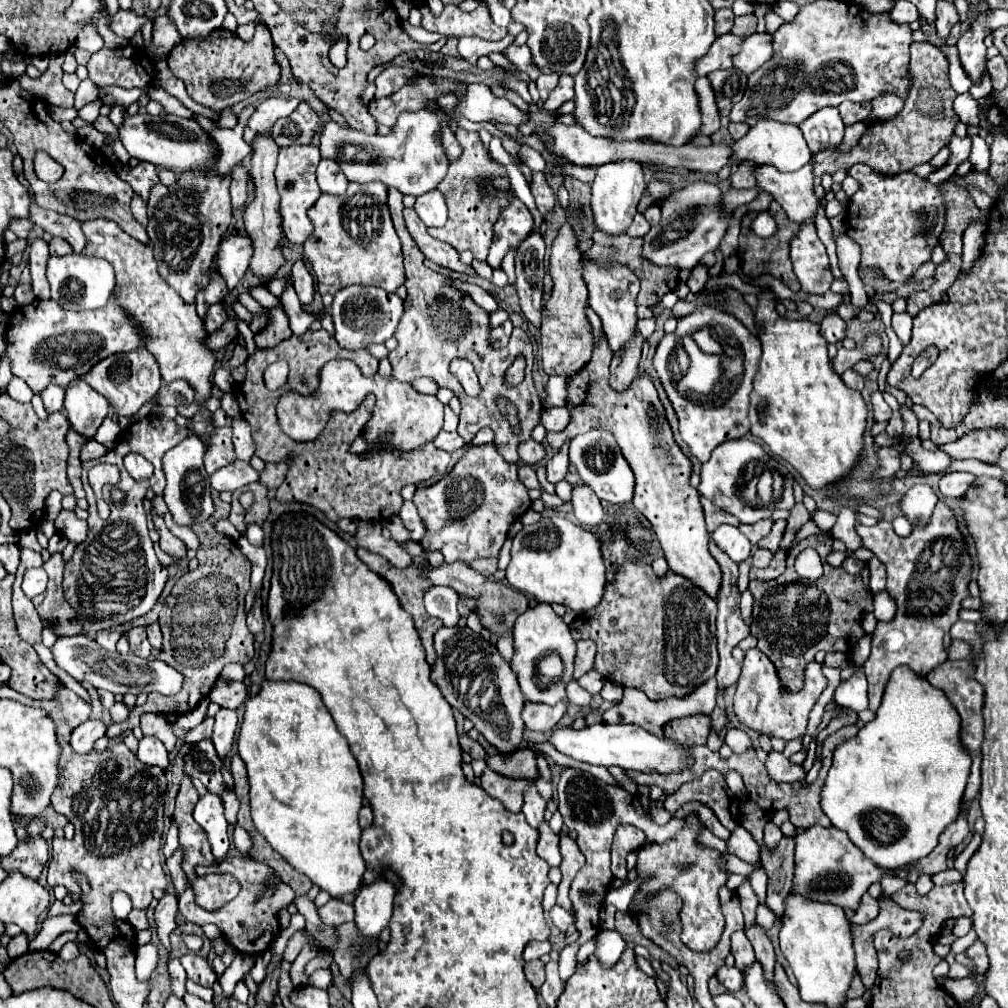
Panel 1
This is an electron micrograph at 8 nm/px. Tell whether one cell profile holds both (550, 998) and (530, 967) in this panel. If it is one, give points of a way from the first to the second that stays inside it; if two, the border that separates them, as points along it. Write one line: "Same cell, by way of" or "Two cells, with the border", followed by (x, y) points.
Two cells, with the border (538, 990), (545, 983), (546, 980), (544, 964)

